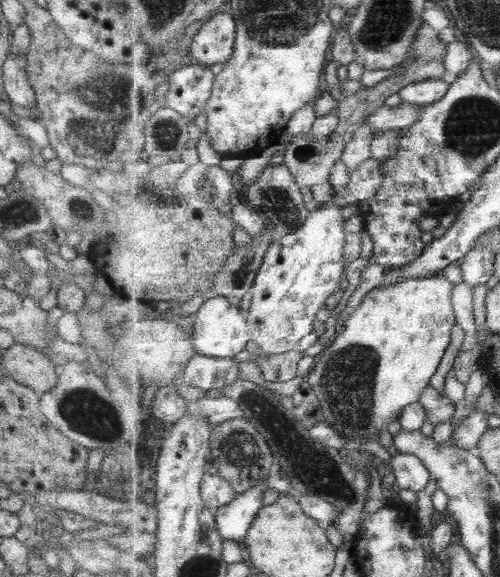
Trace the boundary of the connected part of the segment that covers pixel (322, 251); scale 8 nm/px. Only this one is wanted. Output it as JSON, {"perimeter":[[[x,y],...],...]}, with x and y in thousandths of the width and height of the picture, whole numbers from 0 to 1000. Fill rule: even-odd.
{"perimeter":[[[664,324],[668,336],[664,343],[640,354],[640,360],[614,378],[606,393],[572,409],[550,412],[538,435],[530,440],[526,459],[508,484],[508,496],[502,501],[504,530],[494,542],[496,562],[504,570],[504,588],[514,594],[518,610],[528,612],[532,619],[540,615],[558,615],[594,605],[594,594],[626,577],[630,567],[630,549],[642,536],[650,534],[650,522],[678,504],[686,490],[686,477],[692,477],[694,452],[688,440],[696,402],[690,397],[690,381],[686,380],[684,359],[674,359],[666,348],[672,338],[674,324]]]}

